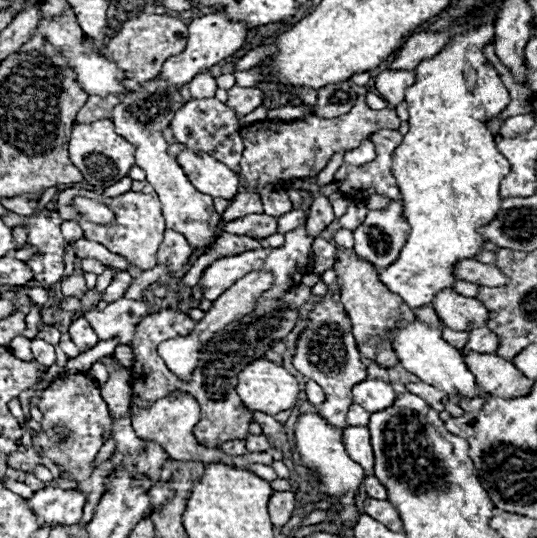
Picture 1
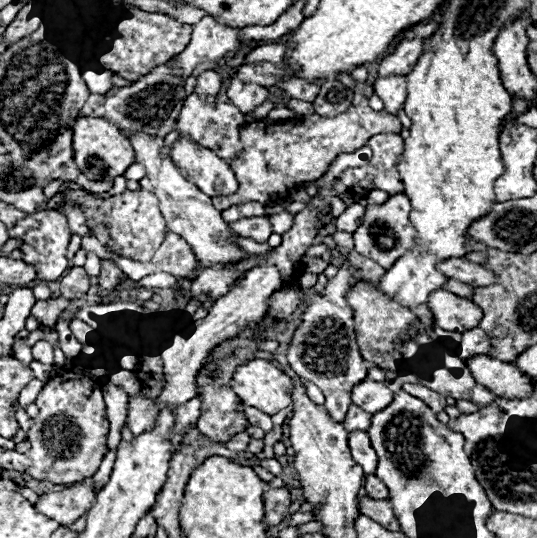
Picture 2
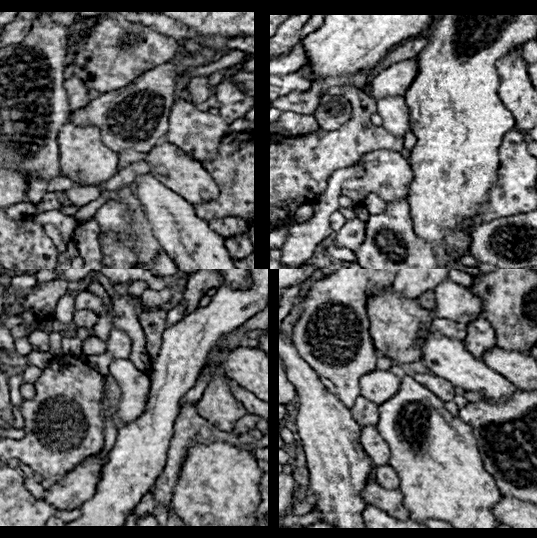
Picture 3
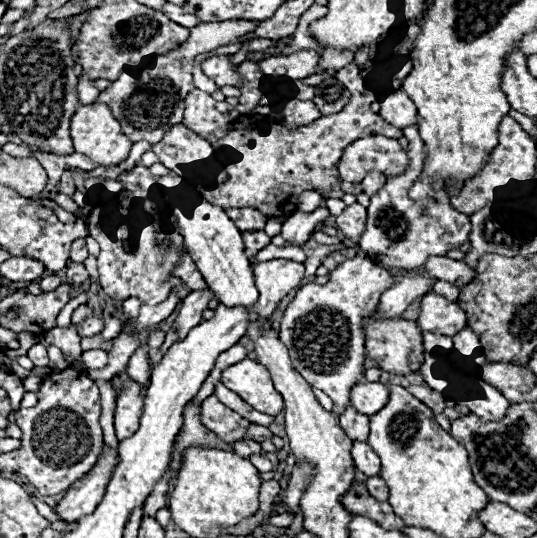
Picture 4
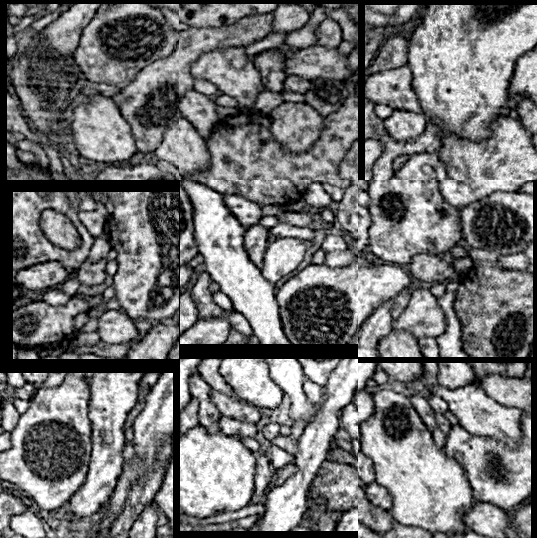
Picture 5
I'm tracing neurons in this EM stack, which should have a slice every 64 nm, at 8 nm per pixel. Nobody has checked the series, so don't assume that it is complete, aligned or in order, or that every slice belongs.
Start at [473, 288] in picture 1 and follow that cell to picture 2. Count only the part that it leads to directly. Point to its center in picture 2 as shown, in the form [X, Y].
[461, 290]

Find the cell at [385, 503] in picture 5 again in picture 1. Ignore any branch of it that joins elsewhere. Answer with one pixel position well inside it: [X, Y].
[376, 490]

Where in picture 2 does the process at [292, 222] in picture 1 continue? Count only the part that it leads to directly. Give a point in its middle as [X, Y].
[281, 223]

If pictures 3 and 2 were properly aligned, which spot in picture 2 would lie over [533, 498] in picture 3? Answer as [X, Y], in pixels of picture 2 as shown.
[523, 509]

